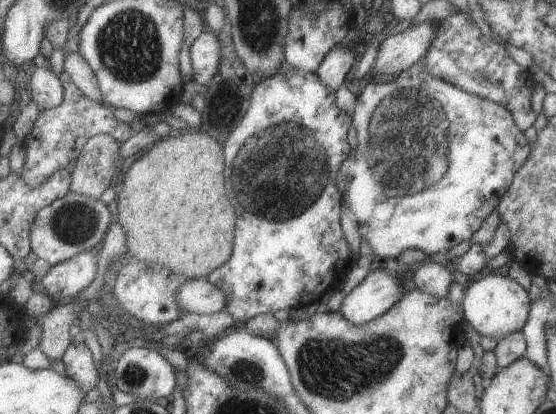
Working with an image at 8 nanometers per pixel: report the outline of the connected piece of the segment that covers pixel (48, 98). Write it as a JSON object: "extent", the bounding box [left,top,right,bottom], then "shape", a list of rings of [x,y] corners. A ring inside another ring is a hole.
{"extent":[32,63,67,110],"shape":[[[46,63],[39,66],[32,79],[33,99],[44,110],[62,106],[67,99],[67,88],[56,71]]]}

